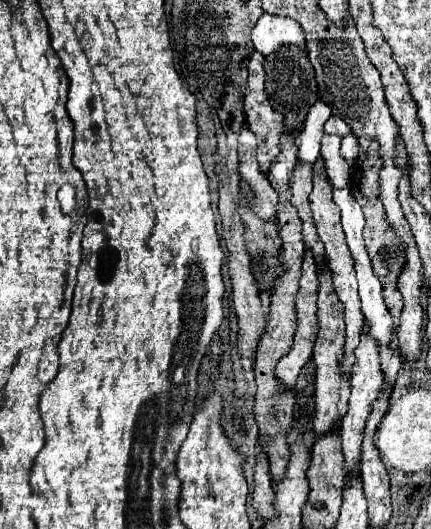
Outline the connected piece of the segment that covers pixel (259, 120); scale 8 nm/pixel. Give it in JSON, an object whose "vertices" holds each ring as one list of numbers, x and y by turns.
{"vertices":[[255,52,249,60,249,80,247,80,247,92,245,92,245,120,247,120,247,126,251,128,251,132,255,132,255,136,257,136,259,170,263,174,267,174,271,162,279,154,281,136,287,132,287,126,285,126,283,116,271,108,271,100,265,92,265,56,261,52]]}

